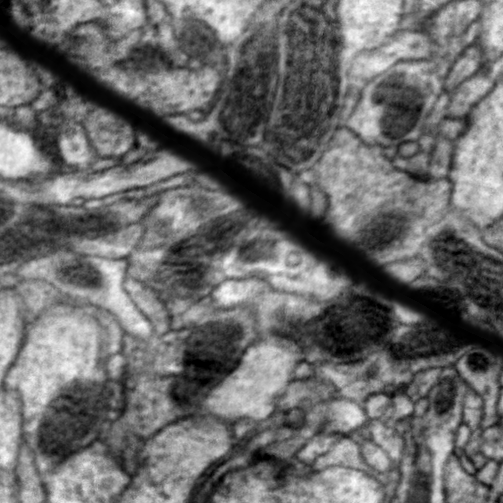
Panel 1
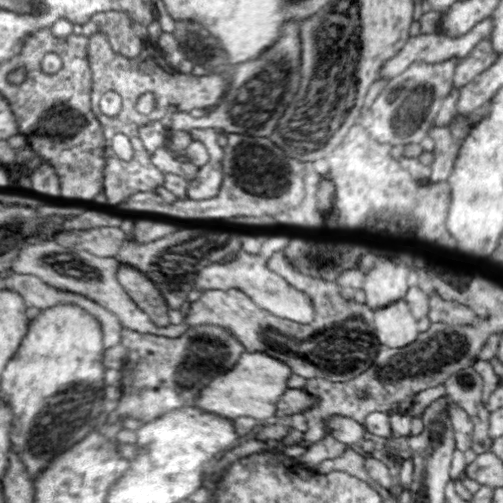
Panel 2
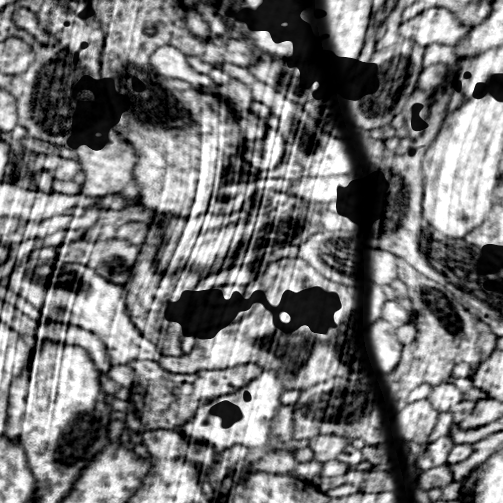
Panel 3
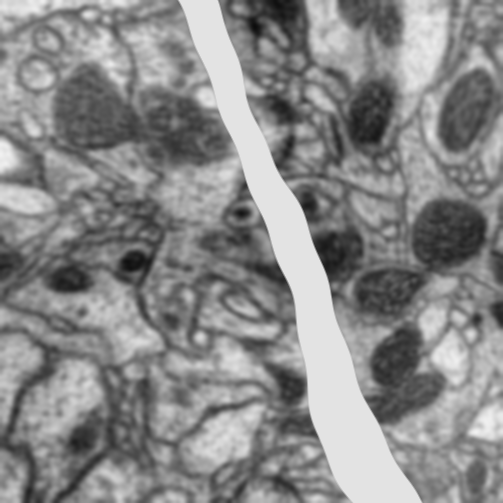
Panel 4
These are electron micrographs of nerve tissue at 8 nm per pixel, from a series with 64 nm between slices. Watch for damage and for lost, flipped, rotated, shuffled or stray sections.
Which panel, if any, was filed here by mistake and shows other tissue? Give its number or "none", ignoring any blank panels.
none

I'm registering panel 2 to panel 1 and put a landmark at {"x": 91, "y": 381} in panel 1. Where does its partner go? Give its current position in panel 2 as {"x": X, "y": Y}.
{"x": 90, "y": 373}

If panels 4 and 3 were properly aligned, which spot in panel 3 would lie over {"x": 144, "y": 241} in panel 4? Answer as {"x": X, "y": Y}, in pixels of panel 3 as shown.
{"x": 124, "y": 242}

